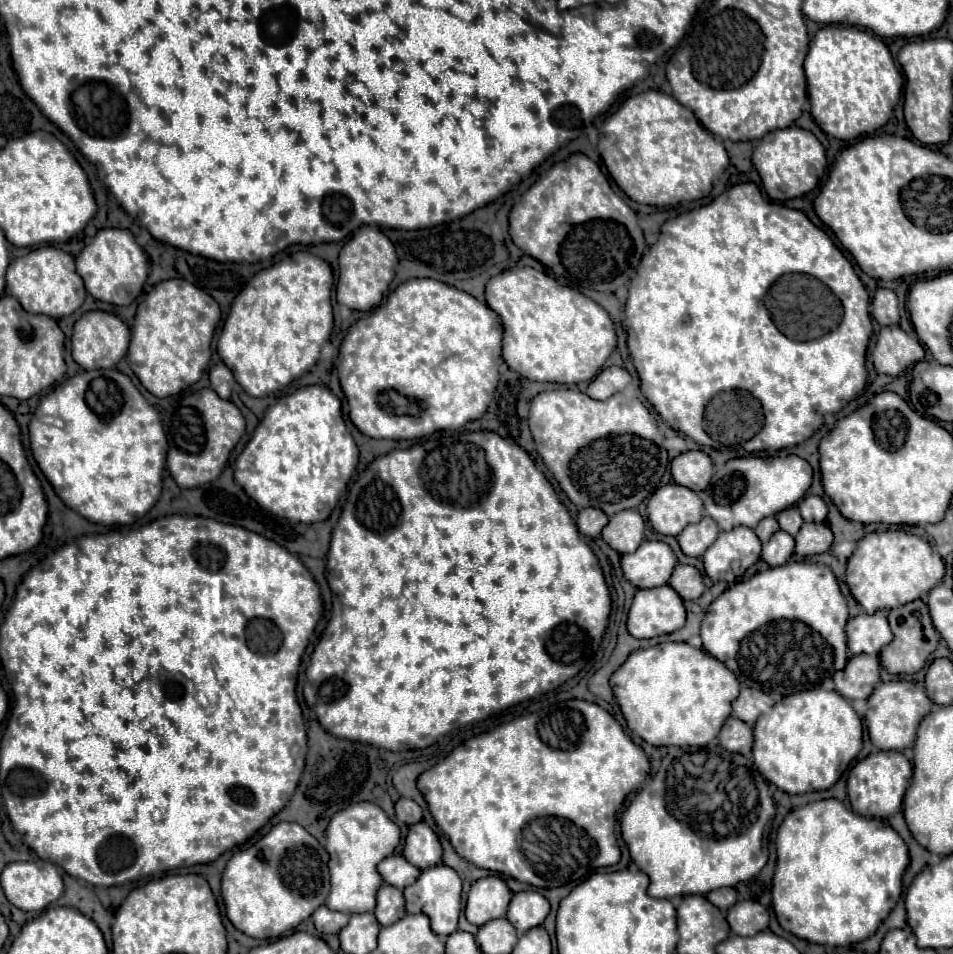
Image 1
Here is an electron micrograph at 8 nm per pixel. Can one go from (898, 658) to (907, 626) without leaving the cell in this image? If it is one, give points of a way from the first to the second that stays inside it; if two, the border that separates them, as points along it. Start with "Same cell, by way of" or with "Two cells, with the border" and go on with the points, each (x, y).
Same cell, by way of (910, 643)

